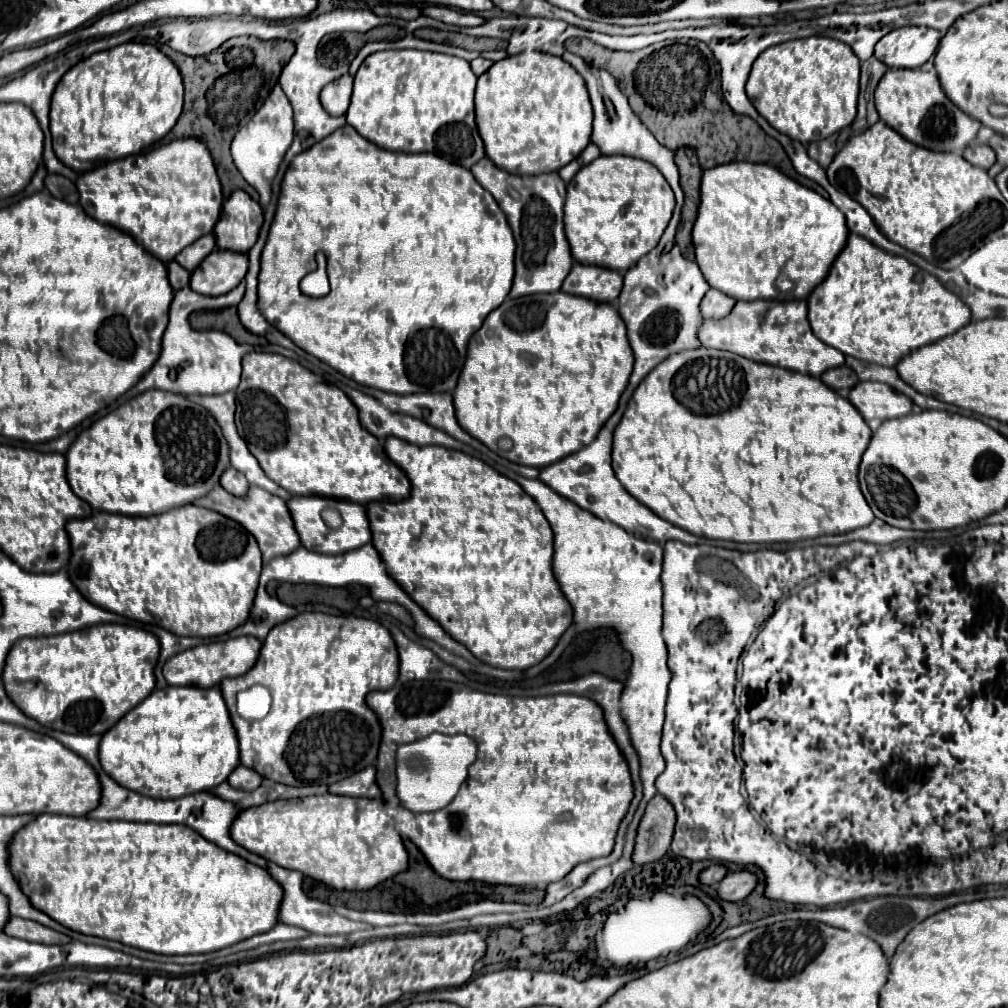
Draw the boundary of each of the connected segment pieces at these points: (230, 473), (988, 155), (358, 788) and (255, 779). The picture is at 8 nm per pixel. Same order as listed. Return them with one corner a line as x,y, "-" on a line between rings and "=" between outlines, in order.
229,468
229,470
223,472
221,486
233,496
247,496
247,490
249,490
247,478
241,472
237,472
235,468
=
971,144
971,148
963,152
963,158
983,170
989,170
995,164
995,152
985,144
=
369,766
363,768
363,772
357,772
355,776
349,776
347,780
339,780
329,786
331,794
341,796
359,796
359,798
379,798
379,786
377,786
377,768
=
237,766
237,768
233,770
233,774
229,776
227,782
231,782
233,788
253,792
253,790
259,788
259,784
261,784
261,776
259,776
255,770
247,768
247,766

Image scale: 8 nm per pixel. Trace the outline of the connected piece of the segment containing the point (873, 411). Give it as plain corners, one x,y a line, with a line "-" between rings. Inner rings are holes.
859,382
857,386
851,388
849,400
865,420
901,418
909,414
913,408
911,398
883,382

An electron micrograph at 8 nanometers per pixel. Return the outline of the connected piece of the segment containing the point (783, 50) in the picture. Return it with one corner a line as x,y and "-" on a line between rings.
811,36
783,42
759,56
745,90
755,110
775,130
809,144
847,128
855,120
859,58
847,44
833,38

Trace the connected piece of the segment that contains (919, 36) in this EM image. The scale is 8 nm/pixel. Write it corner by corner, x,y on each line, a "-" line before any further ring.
903,26
875,44
875,58
889,68
919,68
935,52
941,34
923,26

